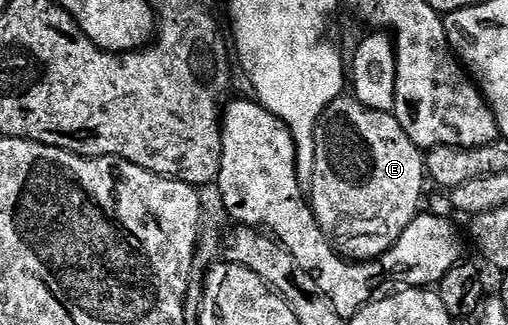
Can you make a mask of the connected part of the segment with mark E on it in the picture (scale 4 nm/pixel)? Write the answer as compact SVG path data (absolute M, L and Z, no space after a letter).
M352 96L336 98L322 112L317 121L313 139L315 140L315 168L313 169L313 185L311 187L311 205L313 215L317 217L317 222L320 224L322 232L328 236L329 243L335 247L337 253L350 260L372 260L374 258L380 258L382 254L387 253L393 247L395 240L399 240L403 228L407 228L407 224L411 224L411 220L417 217L419 211L422 209L421 189L427 186L425 160L422 151L407 136L407 132L403 132L399 120L392 113L367 108Z

